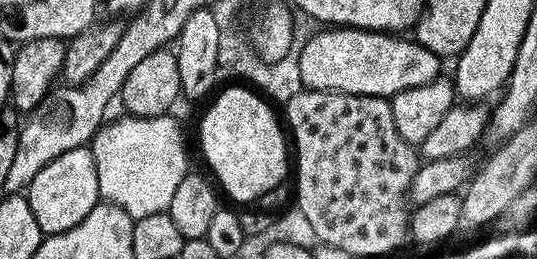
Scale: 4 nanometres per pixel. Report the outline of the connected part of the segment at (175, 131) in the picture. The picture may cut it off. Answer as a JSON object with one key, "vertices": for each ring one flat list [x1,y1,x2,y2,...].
{"vertices":[[123,114,120,120,112,119,104,123,91,139,89,147,95,155,100,197,108,204,121,206,121,210,125,210,125,214,129,214,134,221,149,218,149,214,168,211,177,185,188,174,183,128,173,117,171,114]]}

